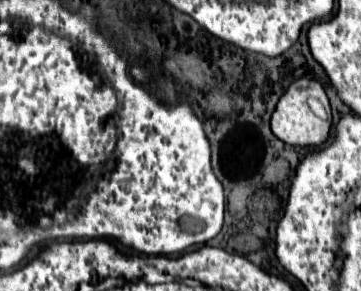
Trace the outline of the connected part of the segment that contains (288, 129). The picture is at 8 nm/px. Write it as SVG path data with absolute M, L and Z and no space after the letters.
M298 79L294 81L286 93L280 97L274 113L272 113L272 121L270 121L270 127L272 127L272 133L284 141L286 145L294 145L294 147L318 147L322 145L328 135L330 135L330 127L332 123L320 119L318 115L314 115L314 111L308 107L308 99L310 97L316 97L318 101L322 101L324 105L328 105L328 97L322 89L322 85L318 81L312 81L312 79Z

